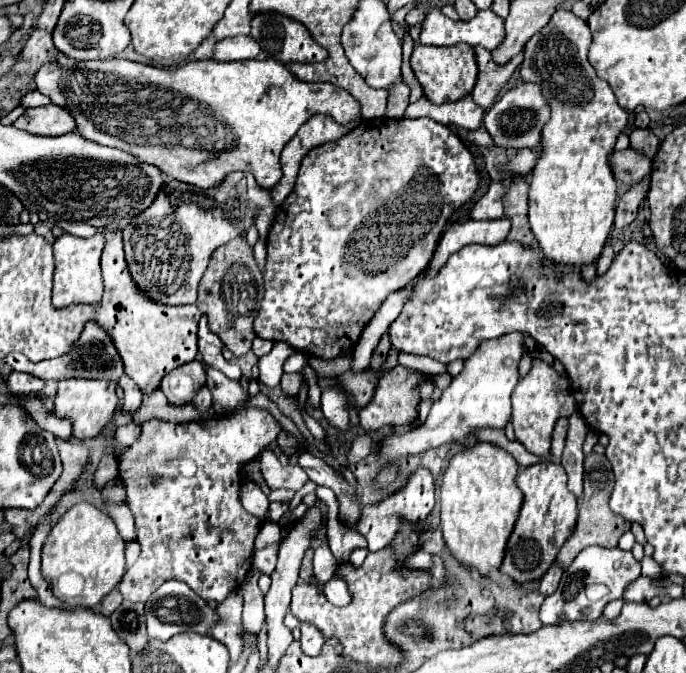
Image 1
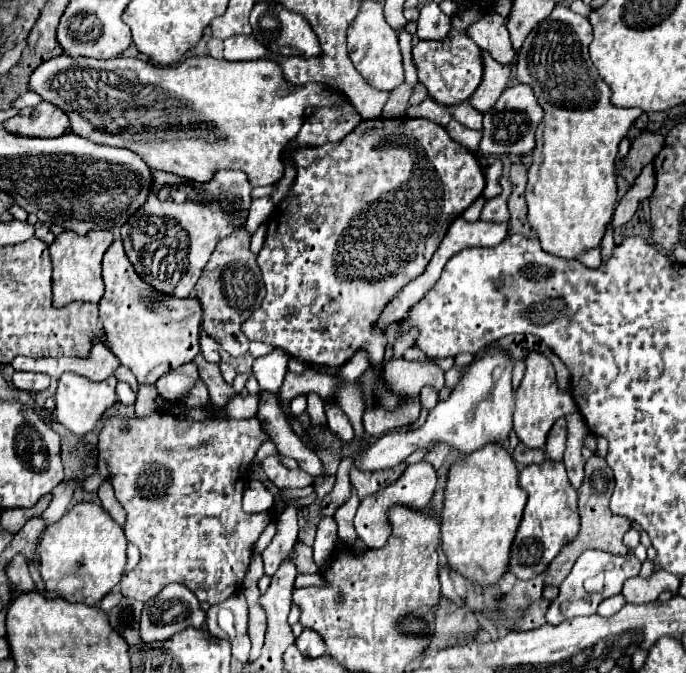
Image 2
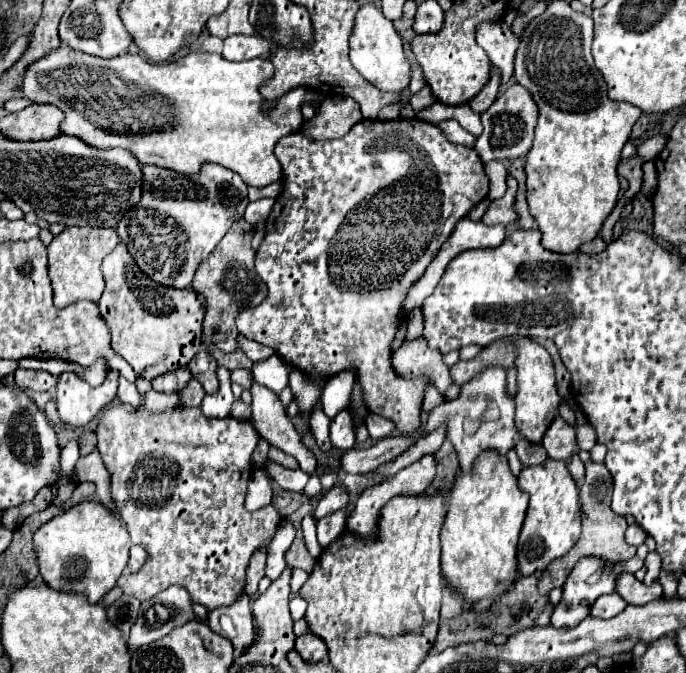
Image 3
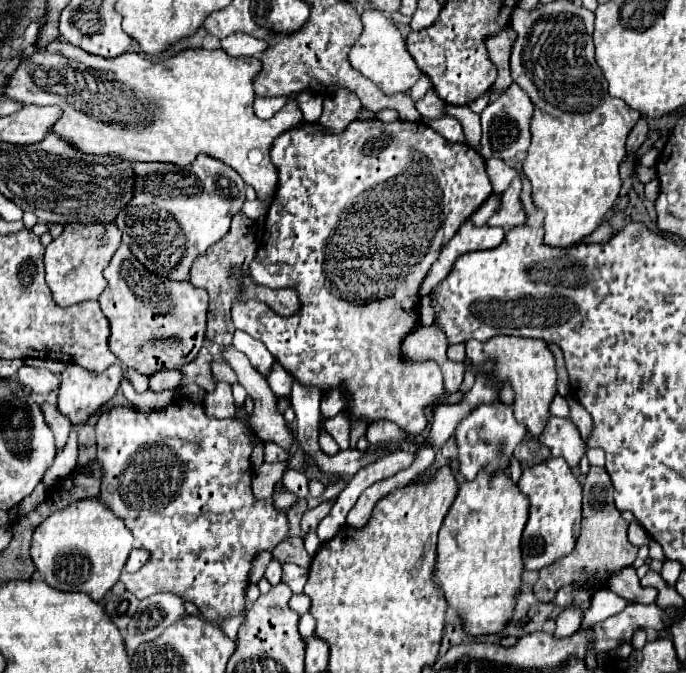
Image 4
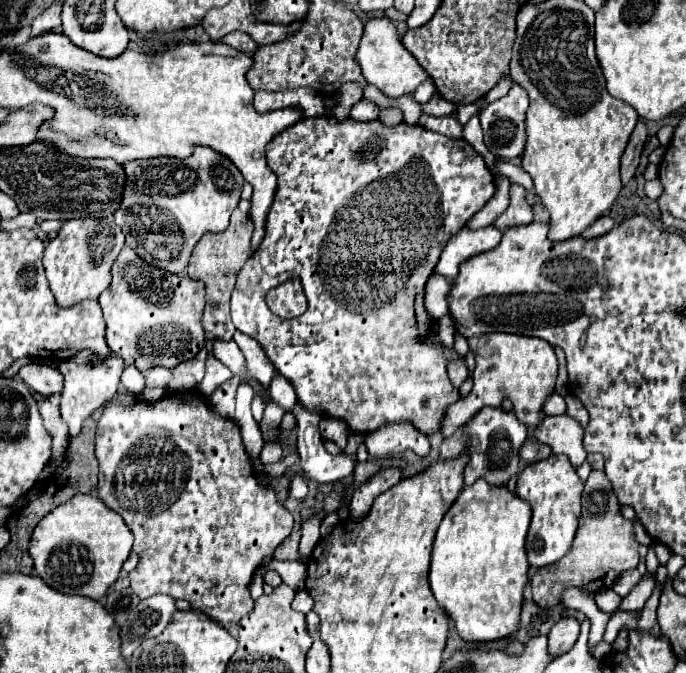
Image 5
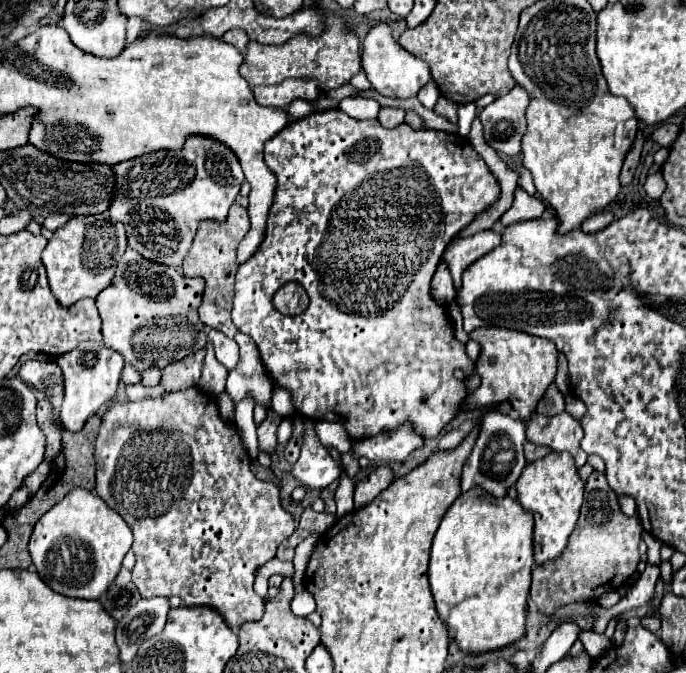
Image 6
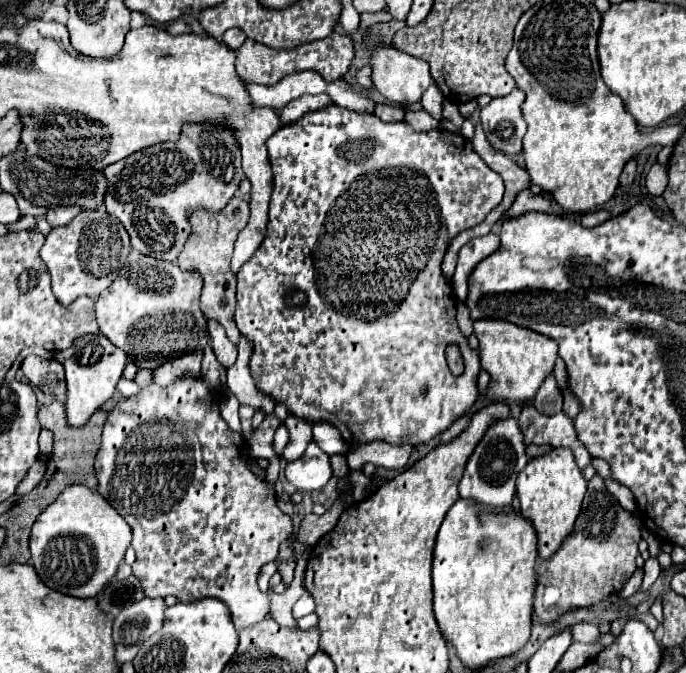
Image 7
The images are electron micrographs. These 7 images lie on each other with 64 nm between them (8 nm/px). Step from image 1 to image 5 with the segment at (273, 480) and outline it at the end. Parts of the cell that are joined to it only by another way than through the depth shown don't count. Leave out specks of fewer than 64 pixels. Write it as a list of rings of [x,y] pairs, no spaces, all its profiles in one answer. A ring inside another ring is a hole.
[[[292,476],[290,478],[290,496],[298,498],[298,500],[304,500],[308,494],[308,484],[302,476]]]

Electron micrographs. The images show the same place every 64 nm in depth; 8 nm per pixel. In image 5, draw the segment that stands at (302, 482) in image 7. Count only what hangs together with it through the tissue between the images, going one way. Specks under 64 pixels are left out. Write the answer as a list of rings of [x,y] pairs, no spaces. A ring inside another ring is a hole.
[[[298,400],[294,404],[292,414],[296,416],[298,452],[300,452],[300,464],[304,474],[318,484],[348,478],[354,472],[356,456],[346,452],[332,456],[324,450],[319,430],[319,422],[322,418],[320,412],[304,408],[302,402]]]

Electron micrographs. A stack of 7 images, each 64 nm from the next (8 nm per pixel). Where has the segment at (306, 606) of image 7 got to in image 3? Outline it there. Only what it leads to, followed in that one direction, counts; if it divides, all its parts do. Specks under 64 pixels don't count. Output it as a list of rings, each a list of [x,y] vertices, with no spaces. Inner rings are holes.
[[[294,596],[294,598],[290,600],[290,612],[292,612],[292,620],[294,620],[294,622],[296,622],[296,620],[300,620],[300,618],[304,618],[304,612],[306,612],[306,602],[304,602],[302,598]]]

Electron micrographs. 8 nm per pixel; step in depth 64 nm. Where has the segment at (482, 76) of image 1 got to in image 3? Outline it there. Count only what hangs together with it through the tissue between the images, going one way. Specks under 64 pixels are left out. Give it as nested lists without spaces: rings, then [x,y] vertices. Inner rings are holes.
[[[492,66],[492,72],[490,72],[490,80],[488,80],[488,84],[470,100],[470,106],[476,110],[476,112],[486,112],[488,110],[488,106],[496,100],[496,94],[498,94],[498,90],[500,90],[500,86],[502,86],[502,78],[500,78],[500,70],[498,70],[498,66]]]

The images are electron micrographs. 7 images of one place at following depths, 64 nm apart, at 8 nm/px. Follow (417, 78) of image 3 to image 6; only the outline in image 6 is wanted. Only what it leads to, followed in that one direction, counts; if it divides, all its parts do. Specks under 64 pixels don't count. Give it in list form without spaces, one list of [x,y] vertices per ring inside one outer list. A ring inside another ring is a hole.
[[[428,82],[424,88],[422,88],[422,92],[418,92],[418,100],[426,106],[426,108],[434,108],[434,104],[436,104],[436,100],[438,100],[438,96],[440,96],[440,92],[438,92],[438,86],[434,84],[434,82]]]

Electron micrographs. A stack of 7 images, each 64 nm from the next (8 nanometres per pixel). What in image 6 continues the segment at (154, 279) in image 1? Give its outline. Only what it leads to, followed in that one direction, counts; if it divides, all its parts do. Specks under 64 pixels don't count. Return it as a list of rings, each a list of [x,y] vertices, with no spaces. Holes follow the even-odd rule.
[[[190,136],[182,152],[152,152],[114,166],[118,188],[114,188],[114,204],[110,218],[122,222],[128,246],[146,260],[180,268],[188,254],[198,224],[204,220],[226,222],[228,210],[236,202],[244,182],[236,156],[200,136]]]

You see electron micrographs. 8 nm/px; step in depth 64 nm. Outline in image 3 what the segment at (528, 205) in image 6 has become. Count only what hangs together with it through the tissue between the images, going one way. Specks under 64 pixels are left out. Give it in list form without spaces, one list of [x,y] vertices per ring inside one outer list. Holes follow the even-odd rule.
[[[512,176],[506,180],[506,184],[508,184],[506,194],[502,198],[490,202],[488,210],[484,212],[484,216],[482,216],[484,224],[504,224],[506,226],[506,224],[512,224],[518,218],[516,212],[514,212],[514,208],[512,208],[518,184],[516,184],[516,180]]]

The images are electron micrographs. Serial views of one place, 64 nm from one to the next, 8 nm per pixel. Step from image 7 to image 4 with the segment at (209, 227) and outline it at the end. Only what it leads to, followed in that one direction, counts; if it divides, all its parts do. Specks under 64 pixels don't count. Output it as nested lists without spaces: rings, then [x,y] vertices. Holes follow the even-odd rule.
[[[244,214],[234,216],[232,220],[232,228],[230,232],[218,240],[218,244],[214,244],[214,248],[210,248],[210,252],[206,252],[204,256],[200,256],[194,262],[194,268],[190,270],[190,282],[196,288],[204,288],[210,296],[210,306],[208,306],[208,324],[206,324],[206,338],[216,342],[220,348],[228,348],[232,344],[232,336],[234,336],[234,324],[230,318],[230,310],[234,300],[238,298],[256,298],[256,300],[266,300],[266,286],[256,284],[250,278],[250,262],[256,256],[256,224],[246,218]]]

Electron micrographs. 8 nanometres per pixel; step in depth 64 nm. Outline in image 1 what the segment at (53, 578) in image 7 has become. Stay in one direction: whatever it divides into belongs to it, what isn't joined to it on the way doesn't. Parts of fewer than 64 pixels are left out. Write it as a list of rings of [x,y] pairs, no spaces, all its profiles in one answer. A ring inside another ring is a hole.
[[[82,502],[72,506],[52,526],[42,548],[42,576],[52,584],[52,592],[68,608],[96,608],[124,576],[124,546],[114,520],[100,508]]]

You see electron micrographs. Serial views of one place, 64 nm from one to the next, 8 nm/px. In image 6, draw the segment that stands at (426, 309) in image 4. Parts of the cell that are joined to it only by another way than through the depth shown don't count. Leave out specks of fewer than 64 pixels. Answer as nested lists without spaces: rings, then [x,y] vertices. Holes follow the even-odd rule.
[[[442,262],[434,274],[434,280],[432,280],[432,298],[436,304],[442,304],[442,306],[448,306],[454,296],[456,296],[456,290],[454,290],[454,284],[452,284],[452,276],[446,268],[446,264]]]

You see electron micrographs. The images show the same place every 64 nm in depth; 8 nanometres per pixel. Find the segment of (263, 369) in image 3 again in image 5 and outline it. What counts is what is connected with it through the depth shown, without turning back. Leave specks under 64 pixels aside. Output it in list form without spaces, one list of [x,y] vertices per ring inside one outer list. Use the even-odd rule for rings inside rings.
[[[280,372],[274,374],[268,392],[270,392],[270,400],[274,400],[280,406],[284,406],[284,410],[292,410],[292,406],[296,402],[296,392],[294,392],[292,384],[288,384],[288,380],[284,380],[280,376]]]

